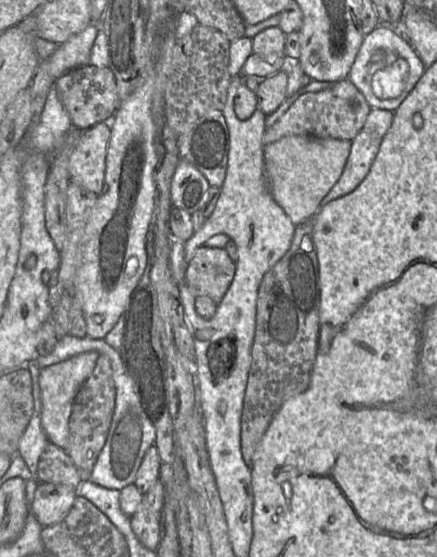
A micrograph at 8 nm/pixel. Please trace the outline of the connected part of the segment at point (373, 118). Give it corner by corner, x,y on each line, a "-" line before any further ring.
371,109
364,126
351,141
351,150
343,172
320,207
354,191
367,176
379,151
383,137
392,124
394,113
386,109

